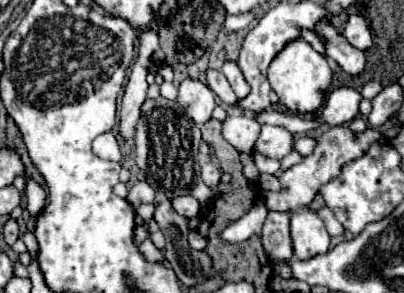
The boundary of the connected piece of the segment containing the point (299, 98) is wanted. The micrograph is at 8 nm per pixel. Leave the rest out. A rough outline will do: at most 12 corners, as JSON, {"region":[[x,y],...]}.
{"region":[[293,39],[271,61],[279,101],[311,113],[331,85],[327,57]]}

